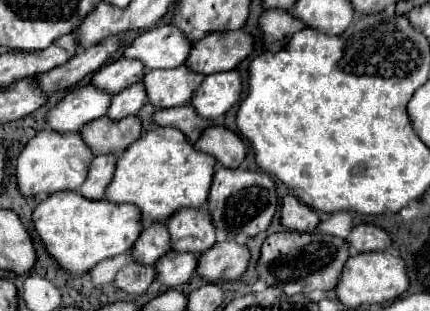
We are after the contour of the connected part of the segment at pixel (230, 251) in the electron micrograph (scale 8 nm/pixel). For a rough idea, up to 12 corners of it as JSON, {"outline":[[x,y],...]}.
{"outline":[[221,241],[197,261],[207,283],[241,279],[249,261],[245,245]]}

